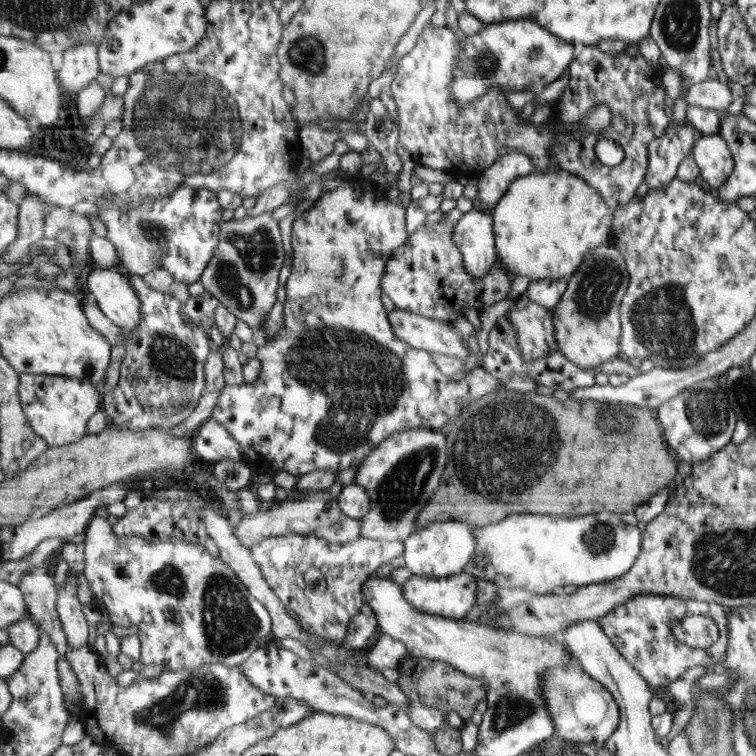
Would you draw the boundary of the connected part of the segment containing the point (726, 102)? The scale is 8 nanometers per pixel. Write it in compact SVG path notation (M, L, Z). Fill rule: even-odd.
M715 80L695 83L689 88L687 101L690 106L699 106L725 112L733 104L733 92L727 84Z

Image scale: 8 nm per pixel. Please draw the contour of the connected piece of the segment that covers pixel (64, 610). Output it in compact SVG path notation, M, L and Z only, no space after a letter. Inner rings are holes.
M70 568L66 571L64 586L58 588L59 600L57 600L57 612L61 617L70 650L79 650L89 641L89 622L82 608L79 596L79 574ZM74 573L75 576L69 576Z

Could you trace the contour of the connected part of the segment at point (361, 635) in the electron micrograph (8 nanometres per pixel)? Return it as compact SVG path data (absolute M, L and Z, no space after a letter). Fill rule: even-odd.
M364 604L360 612L357 612L347 632L346 644L354 650L370 647L376 637L380 634L379 620L369 604Z

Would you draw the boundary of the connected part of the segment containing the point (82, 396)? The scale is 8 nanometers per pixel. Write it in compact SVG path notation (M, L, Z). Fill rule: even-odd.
M23 373L19 390L27 420L49 447L68 445L82 439L89 434L89 419L103 410L103 389L75 377Z

